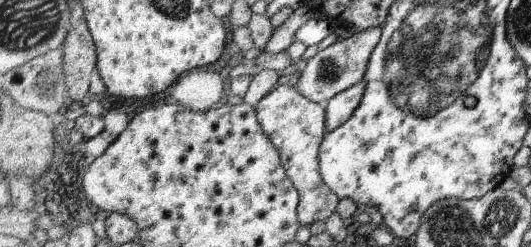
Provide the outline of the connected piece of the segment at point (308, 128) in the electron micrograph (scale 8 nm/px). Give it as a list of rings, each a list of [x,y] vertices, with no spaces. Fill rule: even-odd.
[[[292,82],[274,89],[258,102],[256,106],[256,117],[259,119],[264,133],[268,135],[273,146],[279,151],[284,169],[300,193],[299,208],[296,210],[299,215],[300,224],[310,226],[313,222],[317,222],[317,220],[325,222],[336,212],[337,205],[340,202],[340,198],[324,183],[324,179],[320,175],[319,150],[326,134],[325,117],[327,116],[327,110],[325,106],[313,102],[312,99],[308,99],[302,95]]]

